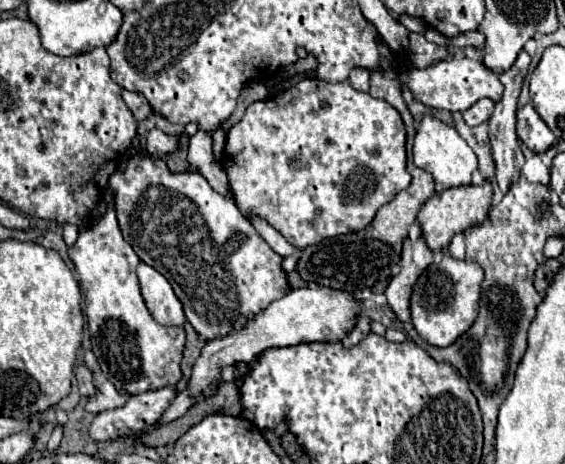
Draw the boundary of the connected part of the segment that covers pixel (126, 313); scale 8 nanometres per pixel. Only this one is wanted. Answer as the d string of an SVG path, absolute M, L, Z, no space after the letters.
M104 193L104 201L108 203L108 211L98 219L98 223L80 231L76 243L68 249L68 255L84 291L92 351L100 369L110 377L110 381L114 381L114 385L138 395L148 389L178 383L182 377L180 361L186 337L182 327L164 327L148 313L136 277L140 259L118 229L112 195Z

